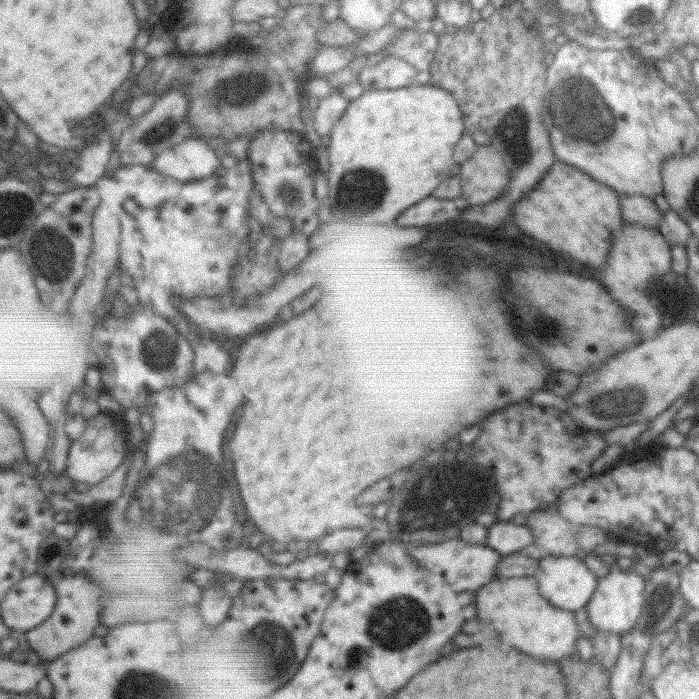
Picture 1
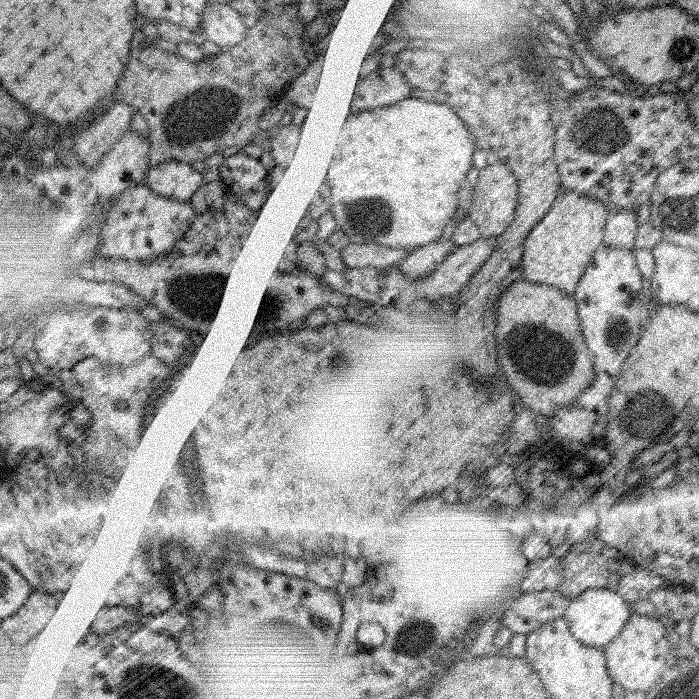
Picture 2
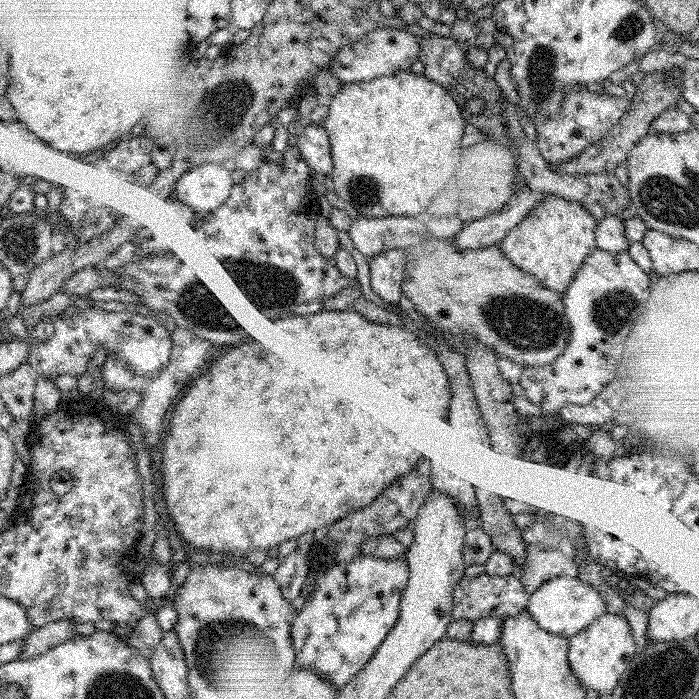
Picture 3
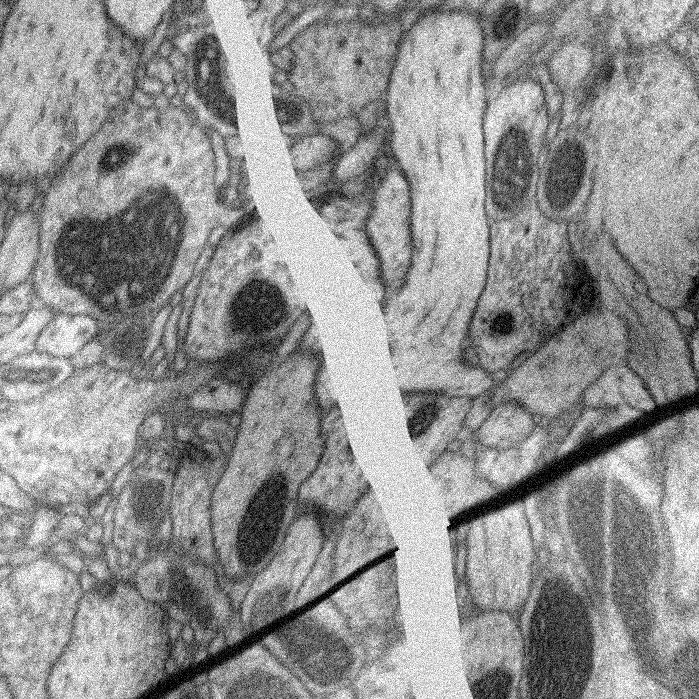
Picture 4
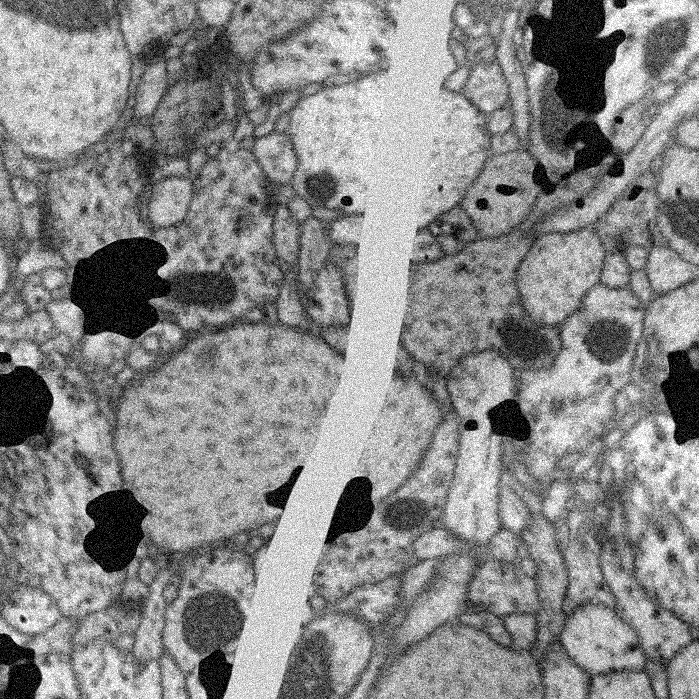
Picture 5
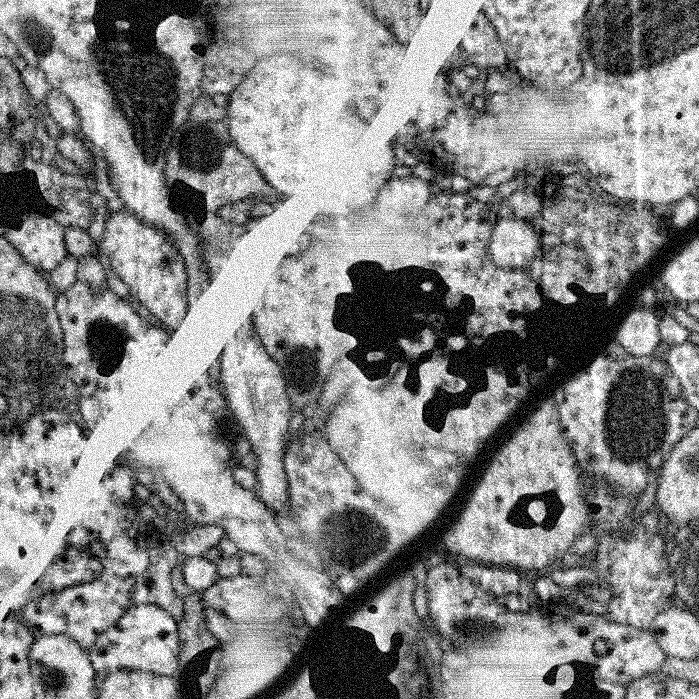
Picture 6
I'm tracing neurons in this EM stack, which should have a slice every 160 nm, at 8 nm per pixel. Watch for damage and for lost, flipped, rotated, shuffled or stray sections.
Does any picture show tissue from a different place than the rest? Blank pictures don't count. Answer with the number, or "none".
4

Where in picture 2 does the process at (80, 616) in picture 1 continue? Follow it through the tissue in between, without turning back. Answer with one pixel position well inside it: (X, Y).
(42, 612)

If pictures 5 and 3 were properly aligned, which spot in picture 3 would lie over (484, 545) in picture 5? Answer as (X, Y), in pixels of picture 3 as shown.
(453, 552)

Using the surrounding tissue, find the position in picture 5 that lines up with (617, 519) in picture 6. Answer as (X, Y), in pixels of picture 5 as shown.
(66, 511)

